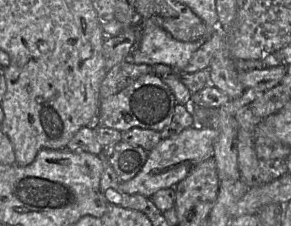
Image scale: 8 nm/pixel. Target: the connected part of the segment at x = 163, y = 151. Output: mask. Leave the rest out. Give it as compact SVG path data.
M192 126L170 139L162 139L151 151L140 172L132 179L120 183L120 189L130 195L150 198L161 189L174 188L197 164L213 158L216 130L209 127Z

